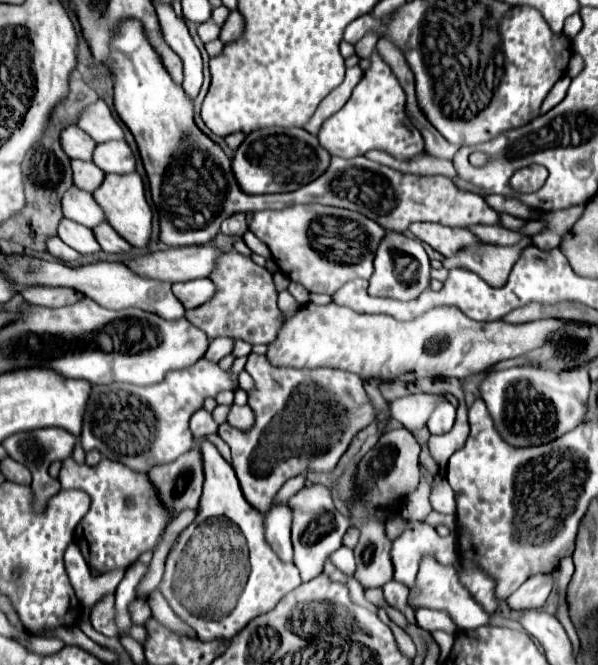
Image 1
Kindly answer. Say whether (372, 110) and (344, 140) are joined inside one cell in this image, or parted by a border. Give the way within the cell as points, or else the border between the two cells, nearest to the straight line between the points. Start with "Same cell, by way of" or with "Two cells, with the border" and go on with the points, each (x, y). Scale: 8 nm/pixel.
Same cell, by way of (350, 129)

